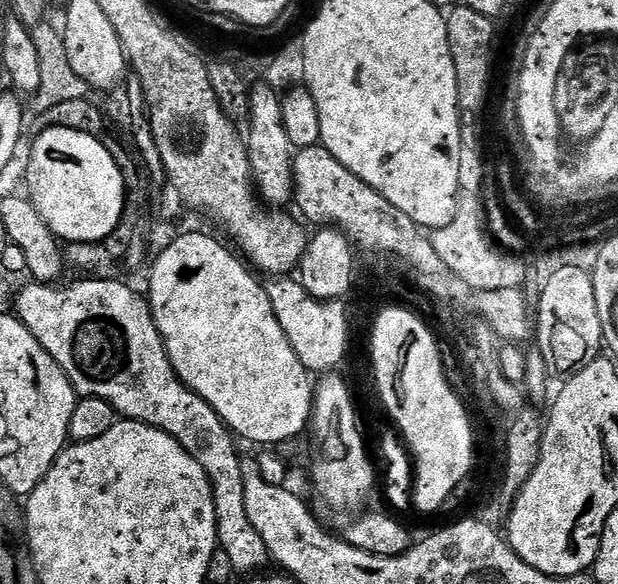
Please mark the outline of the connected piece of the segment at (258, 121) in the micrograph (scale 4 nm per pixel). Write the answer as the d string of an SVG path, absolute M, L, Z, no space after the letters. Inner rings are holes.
M264 81L251 88L248 96L248 135L246 131L246 146L248 160L252 166L252 178L255 182L259 198L265 204L280 209L291 204L294 199L294 184L292 182L292 161L294 148L290 137L286 137L286 125L282 125L281 92L269 87Z

